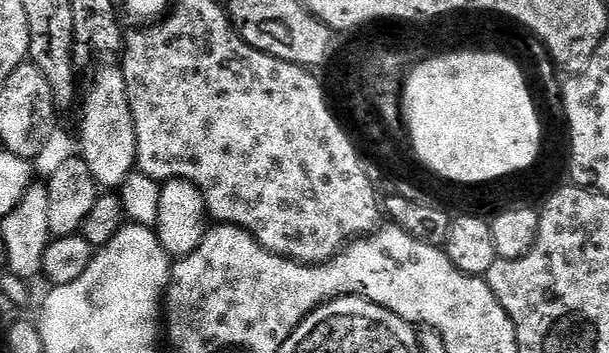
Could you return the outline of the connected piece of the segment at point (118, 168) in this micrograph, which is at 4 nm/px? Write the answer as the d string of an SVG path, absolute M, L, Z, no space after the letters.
M105 65L93 77L93 82L89 85L89 94L85 97L85 106L81 109L81 149L79 149L79 156L87 163L87 167L91 167L91 175L95 175L98 186L105 191L116 190L127 179L127 175L134 172L137 163L137 144L135 143L135 123L131 115L131 107L127 99L127 83L123 79L123 71L116 65Z

